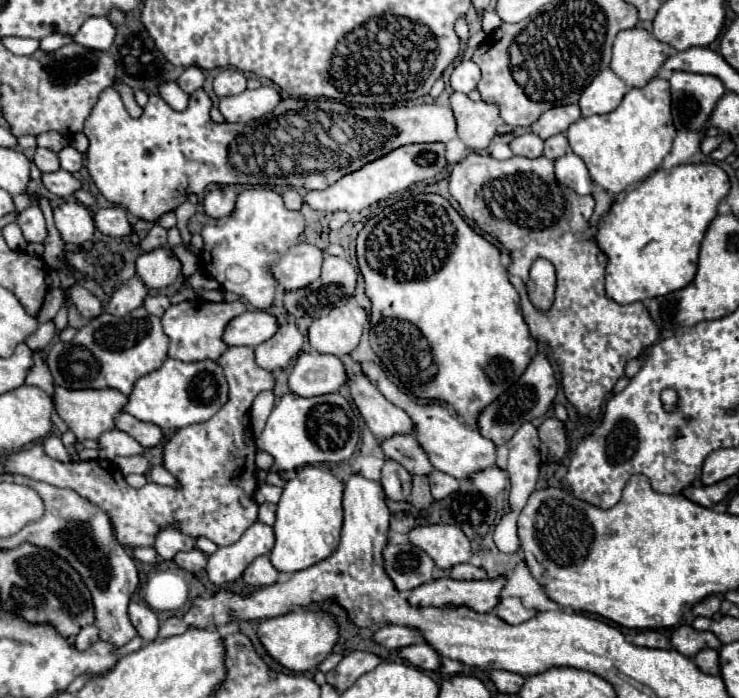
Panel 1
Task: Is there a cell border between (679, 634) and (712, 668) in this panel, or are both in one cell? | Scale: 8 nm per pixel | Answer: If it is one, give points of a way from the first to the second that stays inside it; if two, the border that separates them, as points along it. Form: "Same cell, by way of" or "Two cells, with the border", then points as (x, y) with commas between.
Two cells, with the border (692, 658), (696, 654), (698, 654), (700, 650), (703, 650), (704, 648), (713, 648), (714, 650), (718, 651)

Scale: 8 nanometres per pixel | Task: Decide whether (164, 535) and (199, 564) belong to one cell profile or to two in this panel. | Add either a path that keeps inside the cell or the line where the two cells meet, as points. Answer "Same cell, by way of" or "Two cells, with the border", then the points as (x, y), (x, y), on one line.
Two cells, with the border (173, 560), (174, 556), (176, 556), (178, 552), (187, 552), (193, 550), (195, 547)

